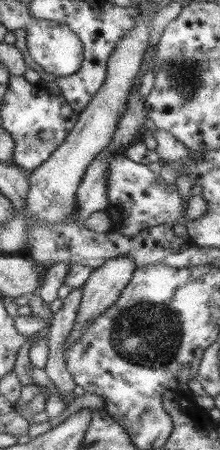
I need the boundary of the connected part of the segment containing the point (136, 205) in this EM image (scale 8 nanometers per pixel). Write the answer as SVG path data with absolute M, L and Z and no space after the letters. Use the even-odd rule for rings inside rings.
M110 154L107 157L105 196L107 204L104 210L111 219L110 231L124 237L132 237L143 229L157 225L171 227L185 214L174 189L166 186L147 165L136 163L122 154Z

